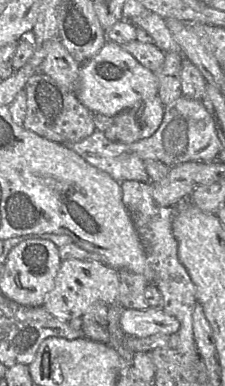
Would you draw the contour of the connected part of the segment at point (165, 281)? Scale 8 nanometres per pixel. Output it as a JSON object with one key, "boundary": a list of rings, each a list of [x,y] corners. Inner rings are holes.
{"boundary":[[[125,180],[120,182],[123,203],[128,210],[141,244],[146,254],[144,276],[148,283],[154,284],[162,297],[162,309],[175,317],[180,326],[172,334],[159,334],[146,337],[126,336],[124,345],[132,352],[151,352],[156,348],[174,349],[179,352],[195,352],[196,344],[193,336],[192,314],[197,303],[195,286],[178,258],[178,243],[172,230],[172,222],[176,215],[176,207],[162,207],[155,203],[149,182]]]}

